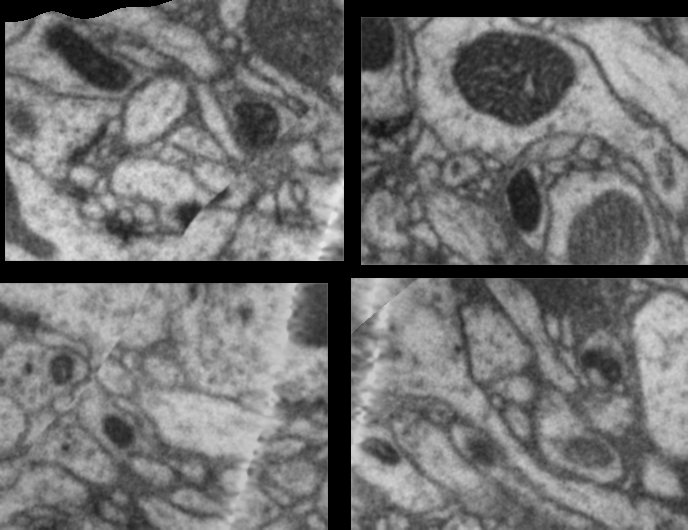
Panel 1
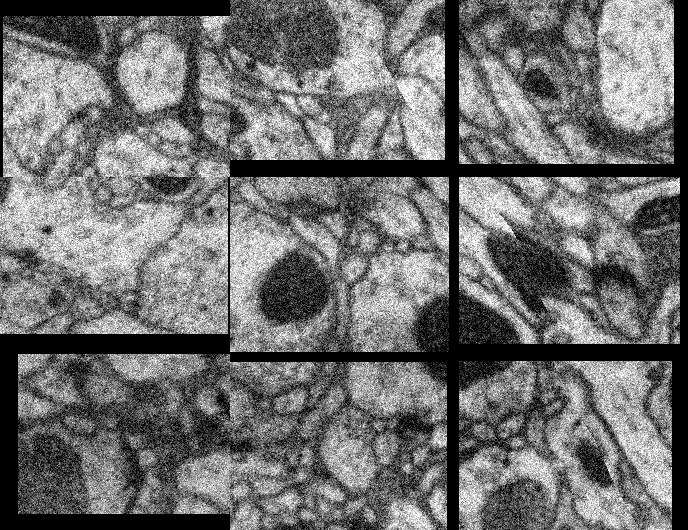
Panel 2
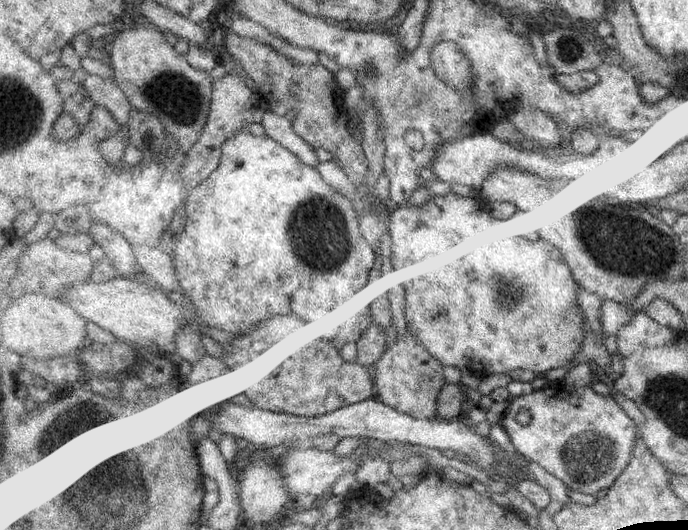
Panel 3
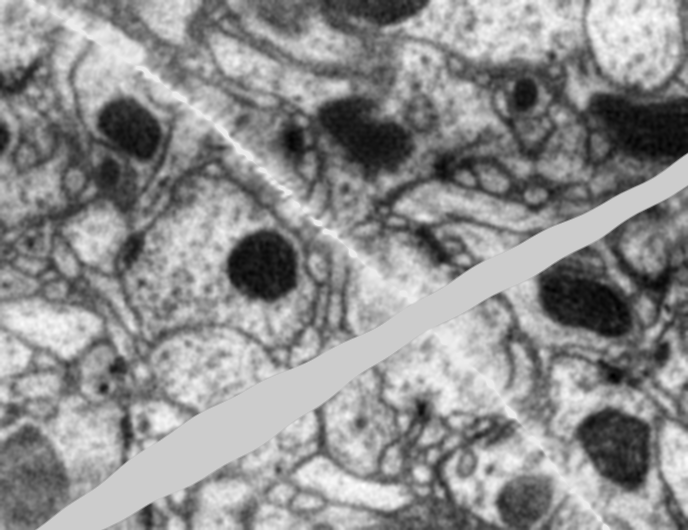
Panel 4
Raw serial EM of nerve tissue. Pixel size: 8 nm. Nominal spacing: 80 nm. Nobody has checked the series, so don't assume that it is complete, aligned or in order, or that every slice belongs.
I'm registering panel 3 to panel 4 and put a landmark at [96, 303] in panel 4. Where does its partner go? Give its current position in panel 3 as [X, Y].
[146, 279]

